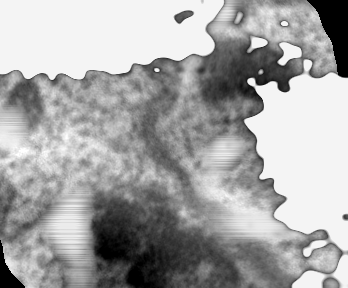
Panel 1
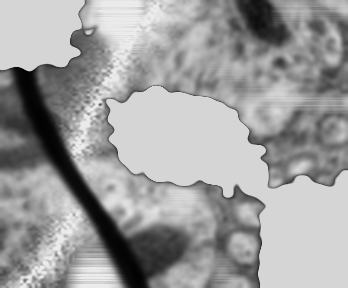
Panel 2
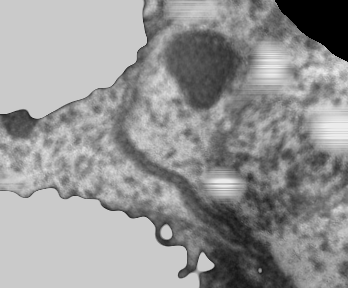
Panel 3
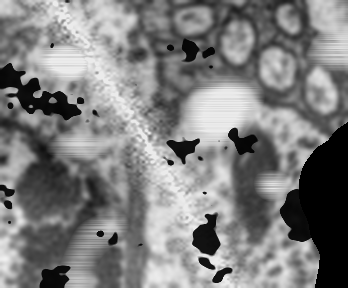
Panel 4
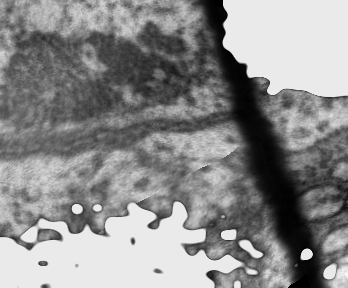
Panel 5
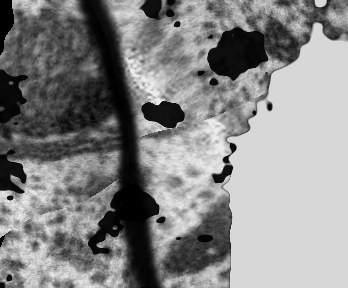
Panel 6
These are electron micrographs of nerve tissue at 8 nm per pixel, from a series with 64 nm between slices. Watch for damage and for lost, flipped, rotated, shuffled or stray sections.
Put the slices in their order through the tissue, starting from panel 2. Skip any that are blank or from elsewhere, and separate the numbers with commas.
2, 4, 1, 6, 5, 3

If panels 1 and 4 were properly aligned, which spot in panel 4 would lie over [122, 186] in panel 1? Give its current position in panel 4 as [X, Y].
[73, 159]

